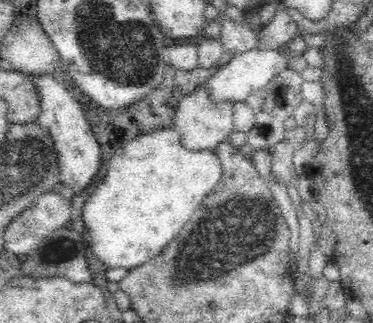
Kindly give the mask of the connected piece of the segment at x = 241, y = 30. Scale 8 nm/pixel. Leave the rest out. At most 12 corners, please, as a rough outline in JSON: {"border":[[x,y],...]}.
{"border":[[222,17],[218,39],[224,52],[250,50],[257,37],[245,21]]}

